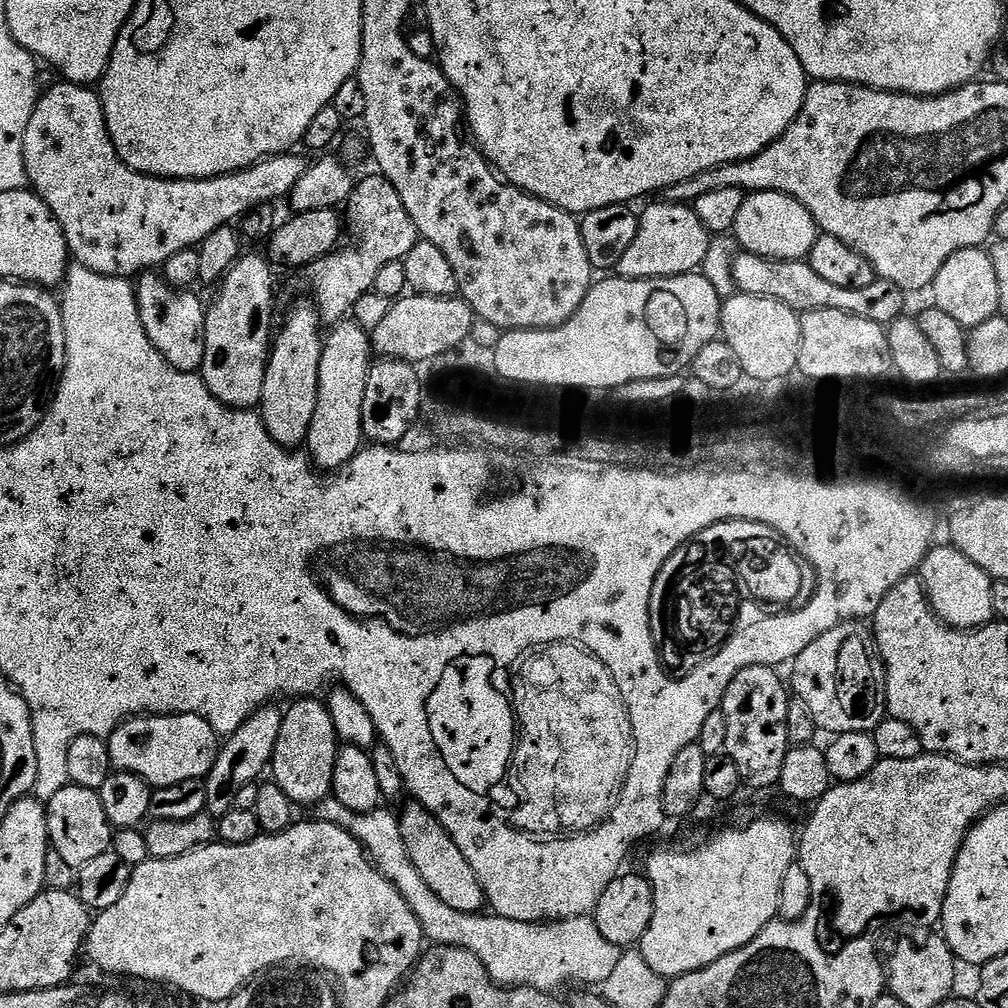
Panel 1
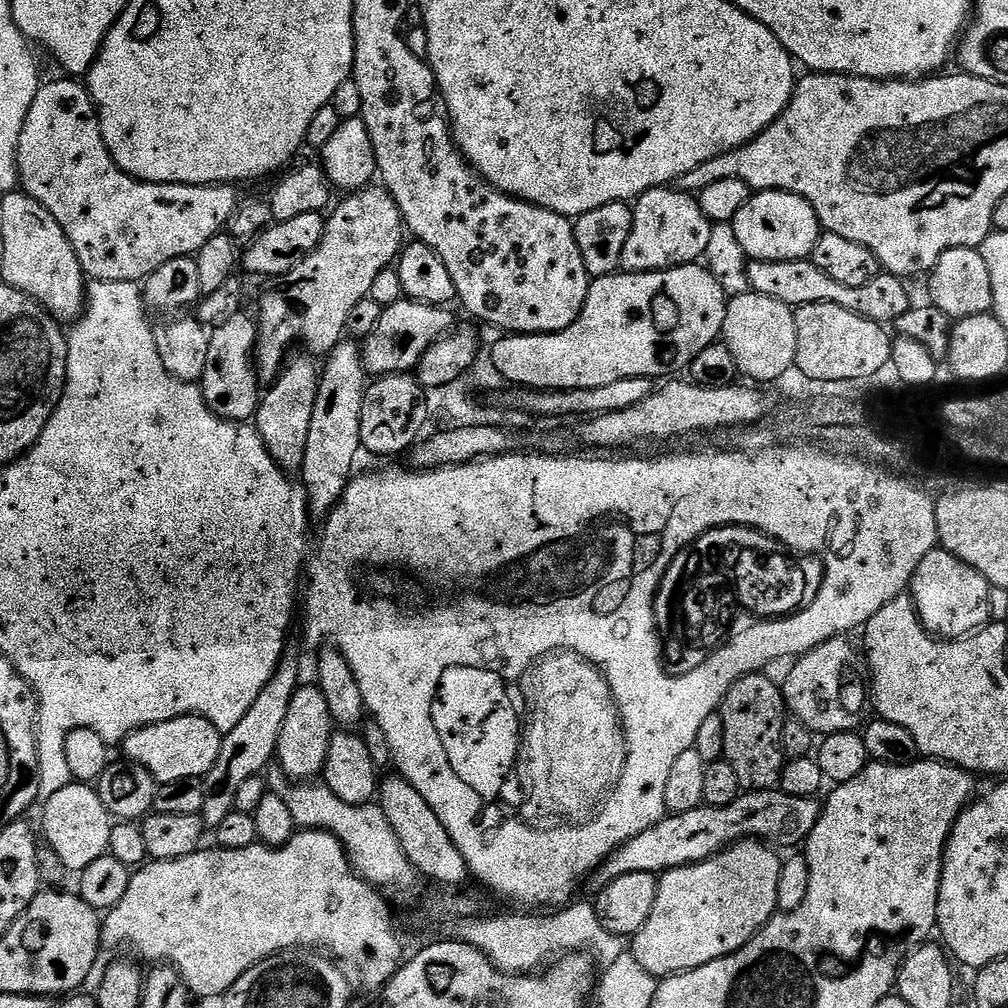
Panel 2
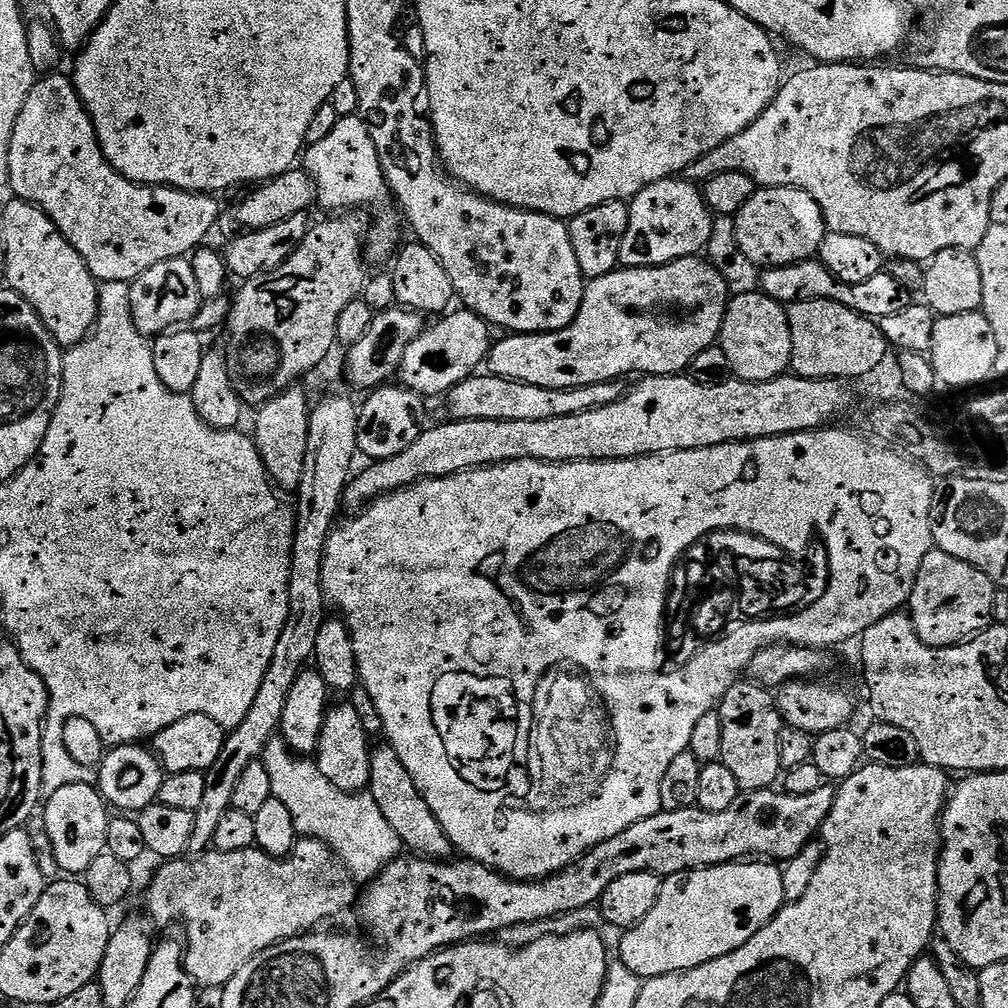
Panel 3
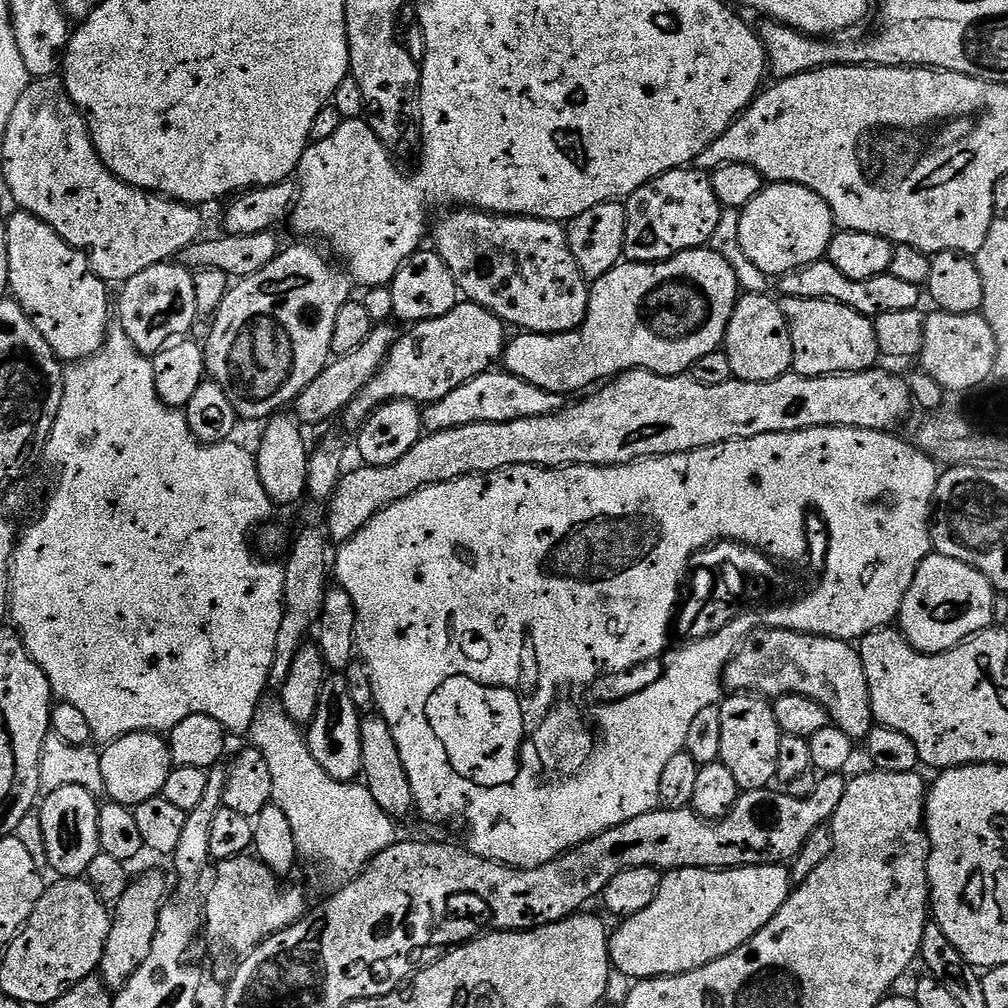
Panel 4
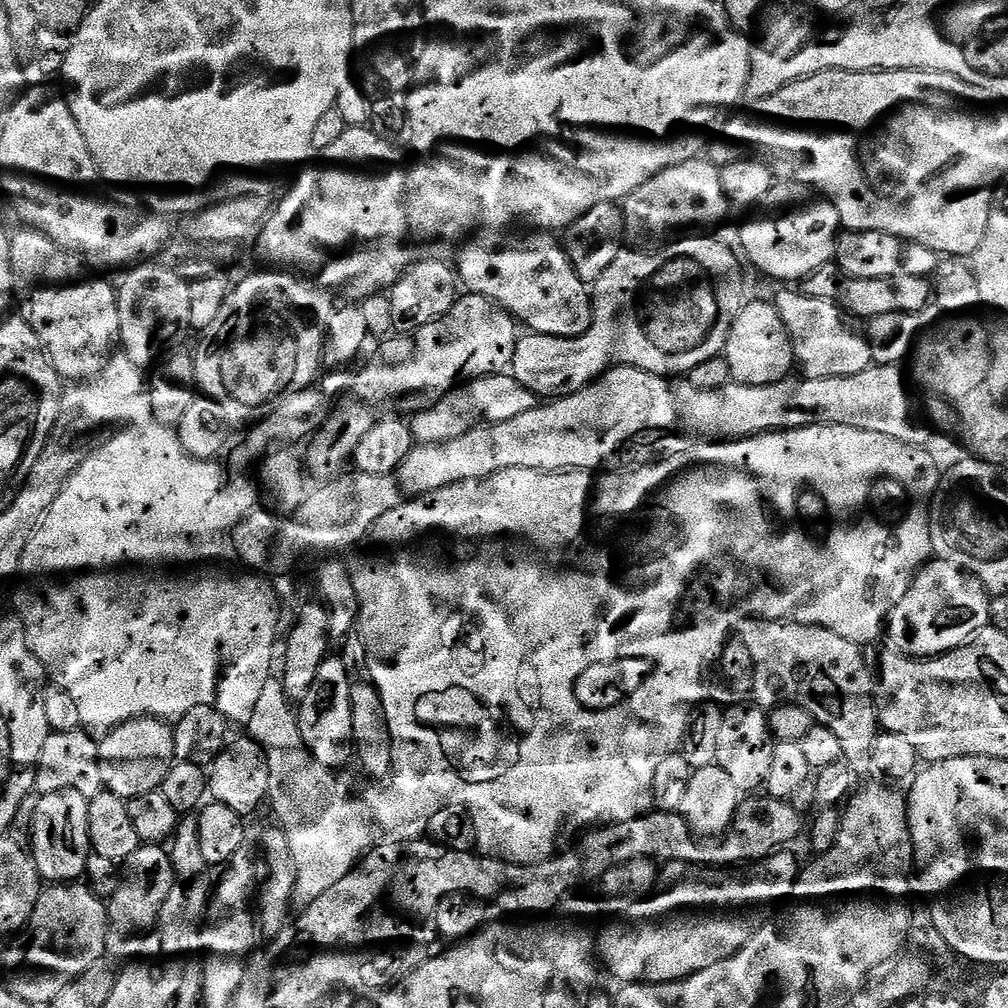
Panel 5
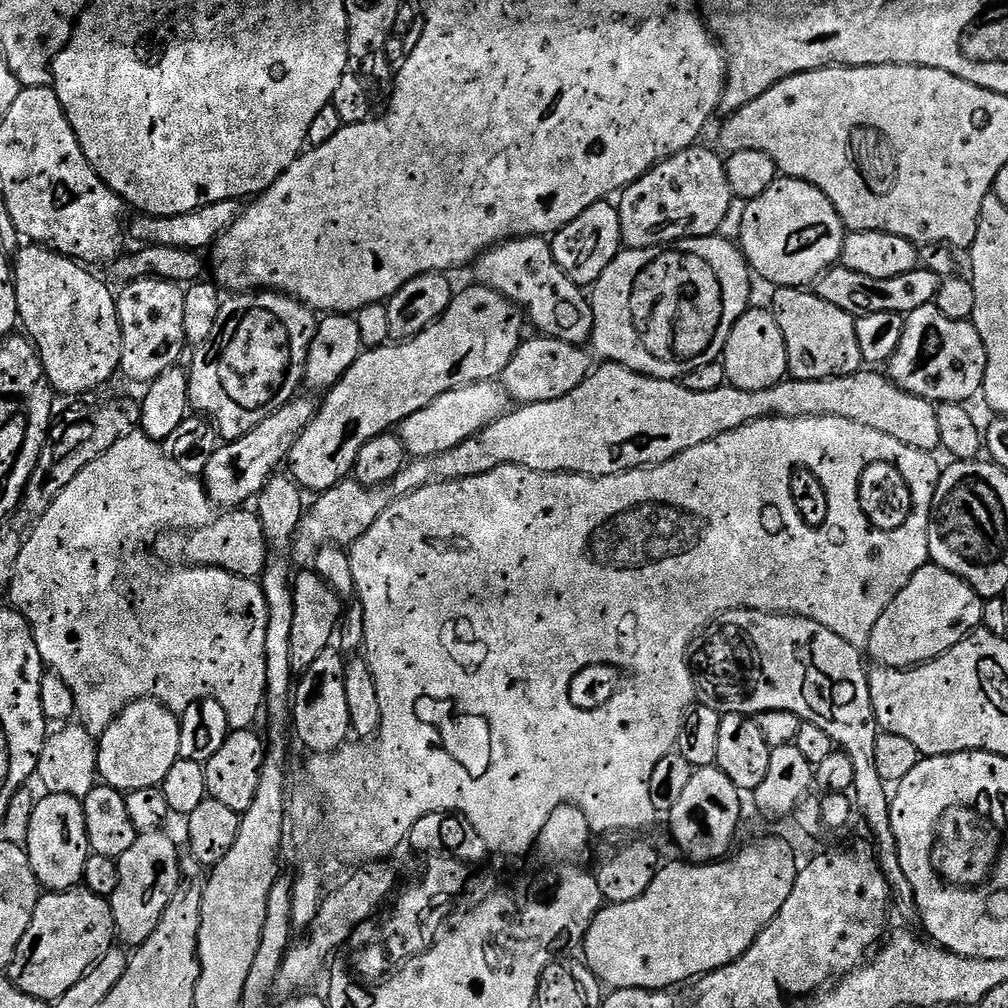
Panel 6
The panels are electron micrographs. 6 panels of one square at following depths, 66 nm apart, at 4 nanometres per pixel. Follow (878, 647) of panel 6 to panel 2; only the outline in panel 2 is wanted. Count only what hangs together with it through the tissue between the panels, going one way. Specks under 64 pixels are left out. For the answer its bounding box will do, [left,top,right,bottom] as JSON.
[910,546,992,640]

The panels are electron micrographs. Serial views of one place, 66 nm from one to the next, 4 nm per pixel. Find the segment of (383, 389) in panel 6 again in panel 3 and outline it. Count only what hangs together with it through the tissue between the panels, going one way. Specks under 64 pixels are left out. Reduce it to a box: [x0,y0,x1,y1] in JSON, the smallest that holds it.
[398,310,494,398]

